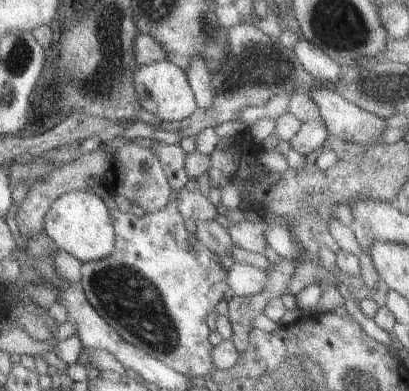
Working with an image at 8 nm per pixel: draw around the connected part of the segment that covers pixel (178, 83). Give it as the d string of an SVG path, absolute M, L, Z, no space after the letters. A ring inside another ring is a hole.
M166 59L154 61L142 66L132 73L134 94L139 108L154 114L161 121L176 122L191 116L197 108L193 92L185 77L185 72Z

